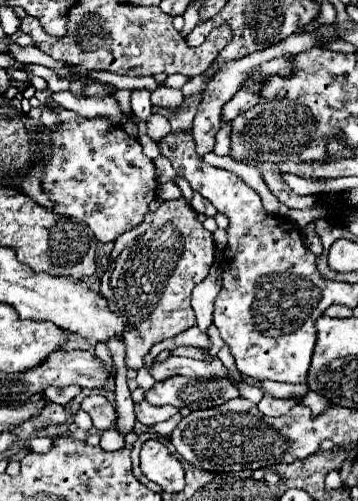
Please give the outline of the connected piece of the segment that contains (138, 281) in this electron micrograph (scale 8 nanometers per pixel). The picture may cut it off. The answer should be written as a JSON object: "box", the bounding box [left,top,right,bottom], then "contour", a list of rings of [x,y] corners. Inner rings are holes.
{"box":[101,196,215,370],"contour":[[[183,196],[163,202],[155,212],[145,216],[141,226],[117,238],[109,268],[101,278],[101,294],[109,300],[113,312],[129,318],[131,330],[123,336],[127,346],[127,368],[139,370],[153,344],[195,326],[191,292],[209,274],[215,260],[213,252],[213,236],[197,222],[197,212]]]}

